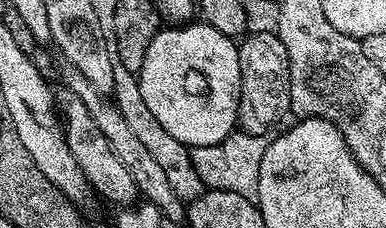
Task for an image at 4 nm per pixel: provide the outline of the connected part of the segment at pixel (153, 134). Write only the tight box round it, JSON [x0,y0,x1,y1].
[112,65,204,201]

